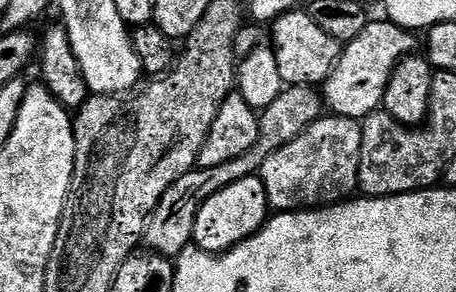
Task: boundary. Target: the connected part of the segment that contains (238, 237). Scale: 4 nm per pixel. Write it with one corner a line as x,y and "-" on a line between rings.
261,176
245,177
224,187
224,191
216,191
216,195
202,204
196,215
193,244
205,253
225,253
241,241
247,241
267,220
266,188

